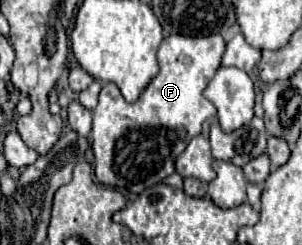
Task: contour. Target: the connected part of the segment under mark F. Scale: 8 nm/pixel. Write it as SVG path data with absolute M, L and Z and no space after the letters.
M215 33L207 37L169 35L163 39L157 59L159 73L149 81L135 103L127 103L115 83L105 83L95 111L95 177L103 185L141 193L161 183L175 171L177 155L201 133L201 125L217 115L215 105L203 95L221 67L227 43Z

